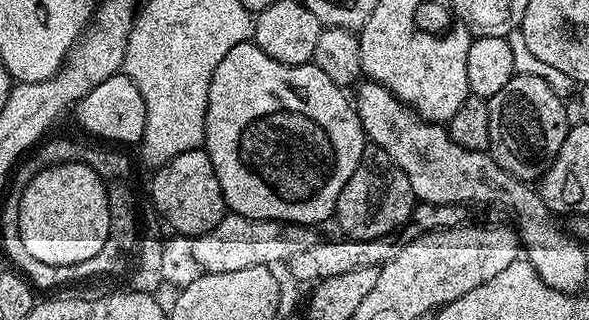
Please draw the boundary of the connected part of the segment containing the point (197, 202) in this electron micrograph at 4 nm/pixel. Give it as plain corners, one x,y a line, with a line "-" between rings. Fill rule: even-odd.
202,149
181,153
164,166
158,167
154,174
150,201
162,221
167,226
169,224
178,235
194,238
205,234
227,213
225,197
219,188
214,165

